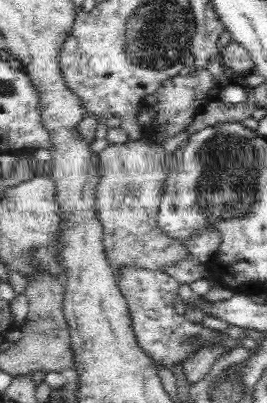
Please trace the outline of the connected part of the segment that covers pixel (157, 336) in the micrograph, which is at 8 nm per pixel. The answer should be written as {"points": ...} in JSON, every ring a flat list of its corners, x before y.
{"points":[[126,266,119,275,118,287,125,296,128,307,130,326,132,327,138,347,144,352,150,352,154,360,162,360,164,364,178,362,186,358,188,352,200,350,200,344,212,340,214,332,211,329,202,330,200,326,184,320,174,312,174,296,179,292,181,283,161,271,142,270,140,267]]}

